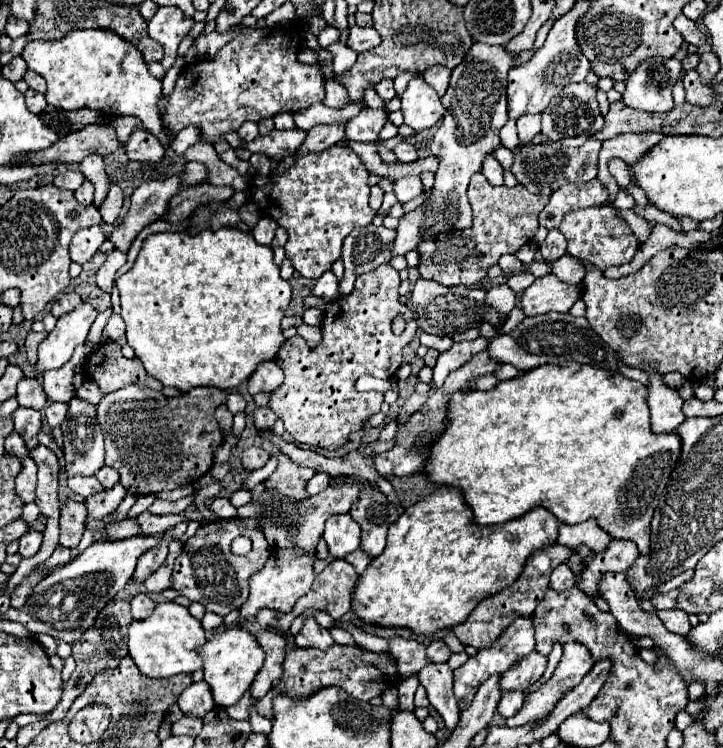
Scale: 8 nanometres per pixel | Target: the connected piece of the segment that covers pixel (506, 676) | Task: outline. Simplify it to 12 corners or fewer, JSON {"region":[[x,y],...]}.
{"region":[[536,650],[502,674],[502,690],[538,682],[548,658]]}

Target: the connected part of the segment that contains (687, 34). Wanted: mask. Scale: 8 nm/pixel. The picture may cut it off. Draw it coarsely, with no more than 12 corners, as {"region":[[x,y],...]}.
{"region":[[680,14],[674,28],[688,44],[700,46],[706,36],[694,20]]}

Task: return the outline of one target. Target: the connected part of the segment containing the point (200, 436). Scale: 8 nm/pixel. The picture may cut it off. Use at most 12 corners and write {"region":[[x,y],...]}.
{"region":[[220,388],[106,394],[106,466],[136,494],[214,462]]}

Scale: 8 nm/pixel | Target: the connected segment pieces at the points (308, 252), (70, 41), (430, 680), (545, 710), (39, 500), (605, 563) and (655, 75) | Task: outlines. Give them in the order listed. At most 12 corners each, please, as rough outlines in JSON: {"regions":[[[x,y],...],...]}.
{"regions":[[[350,148],[298,156],[252,198],[288,230],[286,258],[320,278],[368,226]],[[116,32],[34,40],[48,104],[136,116],[164,148],[162,82]],[[446,662],[418,672],[430,704],[452,732],[460,708],[452,694],[454,672]],[[580,642],[564,644],[554,674],[506,719],[515,728],[542,722],[594,666]],[[38,444],[30,458],[38,466],[36,506],[60,510],[58,458]],[[610,540],[586,564],[578,588],[598,596],[600,574],[624,572],[636,560],[632,540]],[[648,58],[626,80],[622,102],[672,110],[676,58]]]}

